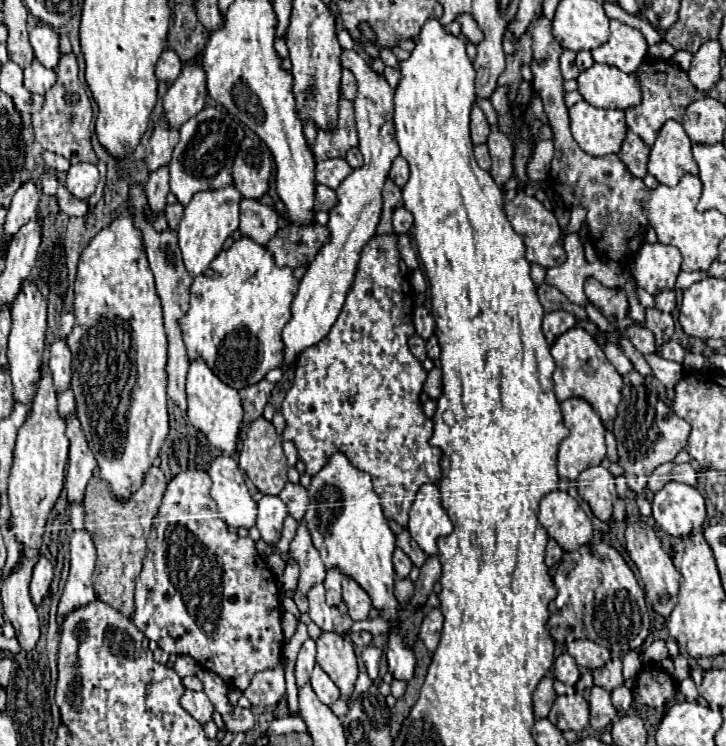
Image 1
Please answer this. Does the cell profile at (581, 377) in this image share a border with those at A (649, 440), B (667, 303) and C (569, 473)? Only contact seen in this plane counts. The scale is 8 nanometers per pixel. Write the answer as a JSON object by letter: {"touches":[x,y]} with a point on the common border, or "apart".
{"A":{"touches":[619,403]},"B":"apart","C":{"touches":[589,405]}}

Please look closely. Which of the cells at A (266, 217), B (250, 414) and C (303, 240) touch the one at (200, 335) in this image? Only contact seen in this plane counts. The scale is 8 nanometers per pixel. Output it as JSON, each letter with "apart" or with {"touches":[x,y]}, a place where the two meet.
{"A":{"touches":[253,240]},"B":{"touches":[250,385]},"C":{"touches":[275,260]}}

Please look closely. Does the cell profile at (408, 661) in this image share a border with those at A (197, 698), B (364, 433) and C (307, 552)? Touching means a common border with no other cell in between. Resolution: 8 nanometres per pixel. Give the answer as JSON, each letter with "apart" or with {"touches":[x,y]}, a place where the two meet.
{"A":"apart","B":{"touches":[357,469]},"C":{"touches":[313,544]}}

